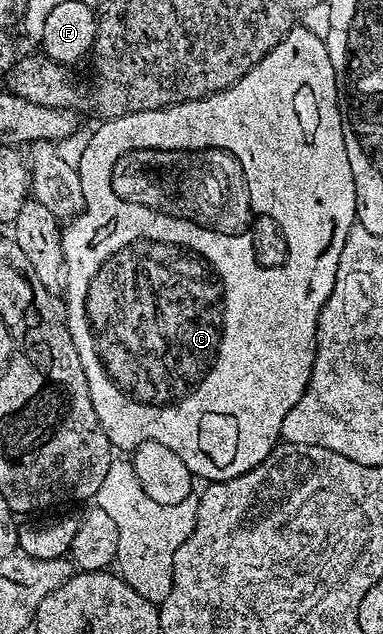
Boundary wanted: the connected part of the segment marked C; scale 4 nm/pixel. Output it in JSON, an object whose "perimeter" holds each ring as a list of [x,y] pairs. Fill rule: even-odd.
{"perimeter":[[[294,25],[285,34],[285,39],[279,41],[279,45],[275,45],[275,49],[271,49],[271,53],[267,53],[267,57],[263,57],[263,61],[259,61],[259,65],[251,68],[238,83],[231,85],[226,91],[163,109],[106,119],[100,126],[101,128],[97,132],[94,130],[90,134],[87,149],[83,149],[83,157],[75,165],[79,180],[83,185],[85,207],[80,215],[74,216],[64,224],[61,233],[63,257],[65,258],[63,314],[71,333],[71,341],[75,345],[75,353],[79,353],[79,361],[83,361],[83,373],[87,373],[87,389],[91,393],[91,403],[95,405],[95,415],[99,417],[99,425],[103,425],[103,433],[107,433],[114,448],[121,450],[122,447],[126,451],[125,453],[132,452],[145,443],[158,443],[159,445],[167,445],[167,449],[171,449],[171,453],[178,455],[183,461],[183,465],[187,465],[187,469],[198,480],[216,481],[239,477],[243,473],[255,469],[255,465],[259,465],[272,453],[273,448],[281,439],[283,417],[287,417],[287,413],[291,413],[291,409],[295,409],[299,397],[303,397],[303,393],[307,389],[315,361],[319,313],[323,309],[327,297],[331,297],[331,289],[335,285],[335,273],[339,269],[339,253],[343,253],[343,241],[347,241],[347,233],[351,233],[351,229],[357,223],[355,181],[351,177],[351,161],[347,161],[347,145],[345,144],[345,129],[341,121],[337,78],[335,77],[335,69],[331,65],[331,57],[325,48],[325,40],[315,37],[315,34],[309,32],[302,25]]]}

